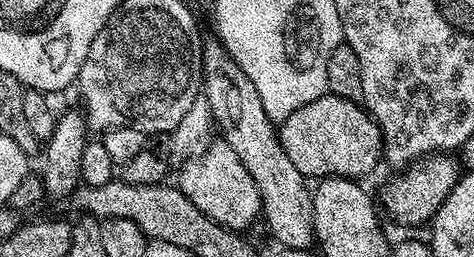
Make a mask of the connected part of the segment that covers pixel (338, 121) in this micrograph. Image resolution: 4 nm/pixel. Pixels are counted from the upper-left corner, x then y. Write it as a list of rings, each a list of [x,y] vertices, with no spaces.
[[[327,93],[318,97],[317,100],[311,101],[310,104],[296,109],[294,113],[290,114],[279,124],[278,134],[280,136],[280,144],[282,149],[286,149],[286,157],[290,157],[290,161],[294,161],[294,165],[298,168],[298,173],[302,173],[306,177],[339,177],[341,179],[354,179],[357,181],[363,180],[363,175],[368,175],[375,169],[379,163],[382,163],[382,156],[384,154],[384,138],[380,132],[380,126],[372,120],[372,116],[368,114],[367,110],[355,99],[343,99],[337,95]]]

